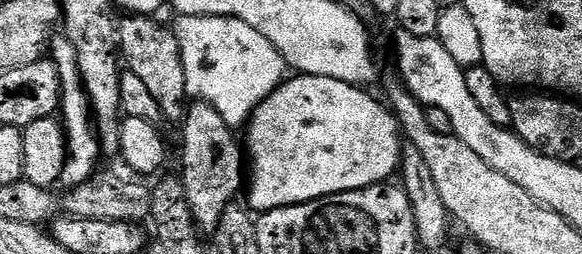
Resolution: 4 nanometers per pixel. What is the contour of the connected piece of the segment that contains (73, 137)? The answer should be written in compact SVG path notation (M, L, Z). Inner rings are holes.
M64 34L55 35L51 39L50 56L58 66L58 75L60 75L62 84L60 121L66 133L66 159L61 185L66 186L67 191L72 191L80 184L87 182L89 178L94 177L99 169L98 158L103 157L102 146L98 142L98 127L92 124L90 97L82 83L75 49Z

